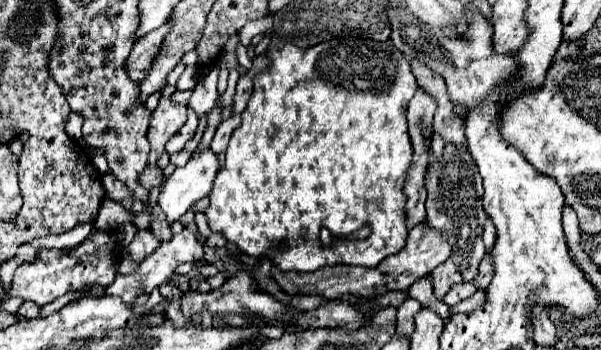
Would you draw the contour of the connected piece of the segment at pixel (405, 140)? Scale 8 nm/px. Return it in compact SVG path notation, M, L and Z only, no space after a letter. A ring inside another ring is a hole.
M335 38L305 50L295 48L293 44L285 44L281 50L275 52L267 52L269 58L269 68L265 68L263 72L259 72L253 82L253 94L249 98L249 104L245 108L245 112L241 114L241 124L235 128L231 142L227 146L225 152L225 164L223 168L217 172L215 176L215 184L213 190L209 194L209 208L205 210L205 216L209 220L209 228L213 232L223 232L225 238L229 242L233 242L235 246L239 246L239 250L243 254L249 254L253 258L259 256L269 256L273 260L275 266L279 266L281 270L295 270L295 272L313 272L319 270L327 264L359 264L359 266L367 266L373 268L375 264L379 264L379 260L397 254L407 240L407 222L405 222L405 192L403 192L403 184L407 180L407 172L411 168L411 136L409 136L409 126L407 126L407 104L411 100L411 96L417 92L417 84L415 84L415 76L411 72L409 60L405 56L389 56L389 52L381 42L373 42L373 40L365 40L365 38ZM365 222L371 224L371 234L365 240L349 239L349 234L357 232ZM325 226L329 228L329 232L333 236L337 236L339 240L331 245L331 248L323 248L319 244L319 228ZM281 240L287 242L285 248L281 248Z

